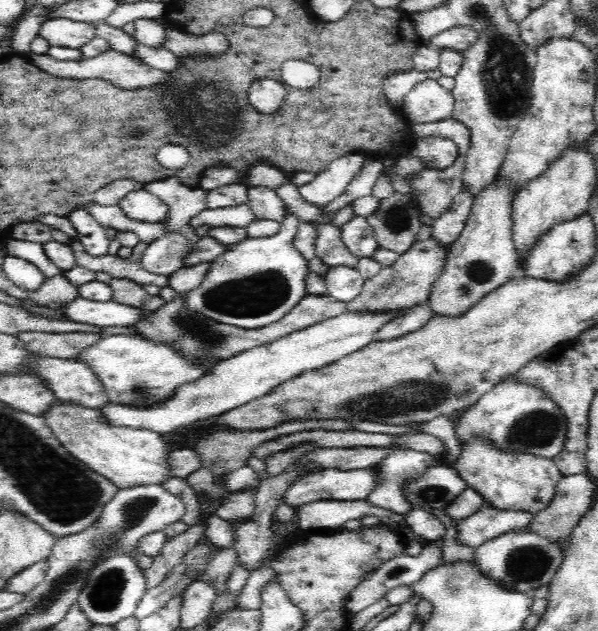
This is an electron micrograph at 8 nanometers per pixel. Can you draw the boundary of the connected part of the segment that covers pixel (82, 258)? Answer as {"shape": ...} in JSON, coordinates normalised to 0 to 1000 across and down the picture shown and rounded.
{"shape":[[[130,379],[119,380],[119,391],[125,403],[127,418],[142,422],[157,431],[182,431],[194,441],[212,441],[231,450],[261,450],[268,458],[283,453],[281,439],[274,434],[247,431],[232,418],[236,409],[247,393],[247,382],[237,380],[221,393],[221,401],[212,409],[197,404],[171,403],[171,406],[154,406],[144,399],[137,385]]]}

